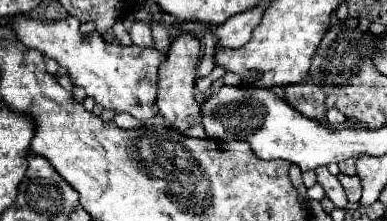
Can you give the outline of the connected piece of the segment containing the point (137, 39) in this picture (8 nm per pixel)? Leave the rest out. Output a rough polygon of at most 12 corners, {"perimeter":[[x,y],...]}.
{"perimeter":[[136,20],[130,38],[138,46],[154,46],[152,26]]}

